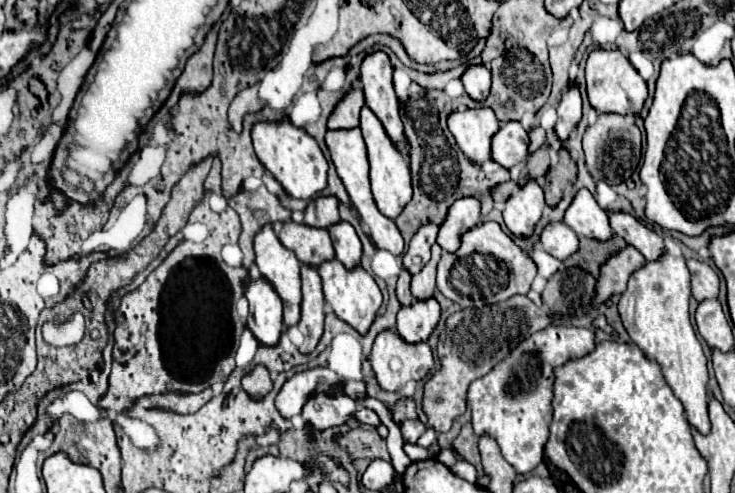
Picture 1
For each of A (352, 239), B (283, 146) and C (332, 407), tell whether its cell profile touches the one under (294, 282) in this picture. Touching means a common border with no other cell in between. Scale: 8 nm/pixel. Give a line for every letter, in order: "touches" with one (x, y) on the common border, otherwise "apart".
A: apart
B: apart
C: apart

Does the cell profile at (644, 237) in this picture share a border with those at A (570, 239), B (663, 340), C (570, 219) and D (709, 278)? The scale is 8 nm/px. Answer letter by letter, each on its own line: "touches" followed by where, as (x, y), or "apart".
A: apart
B: touches (658, 256)
C: touches (609, 223)
D: apart

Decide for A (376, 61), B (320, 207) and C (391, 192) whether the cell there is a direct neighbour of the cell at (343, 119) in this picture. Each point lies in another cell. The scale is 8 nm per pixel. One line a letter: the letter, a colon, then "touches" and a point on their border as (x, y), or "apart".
A: touches (363, 94)
B: apart
C: touches (359, 115)

